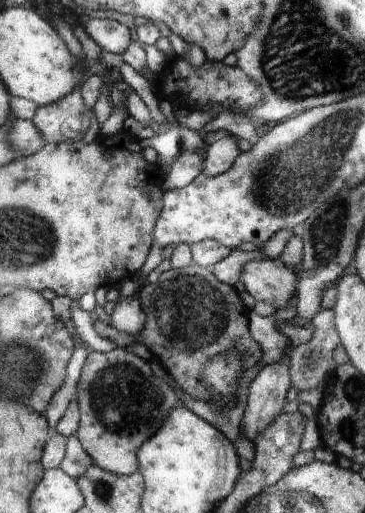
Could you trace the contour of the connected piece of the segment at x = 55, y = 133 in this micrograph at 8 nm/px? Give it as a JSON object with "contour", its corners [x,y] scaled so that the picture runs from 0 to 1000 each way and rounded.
{"contour":[[[219,170],[148,201],[107,207],[85,232],[132,279],[219,277],[260,224],[236,207]]]}

